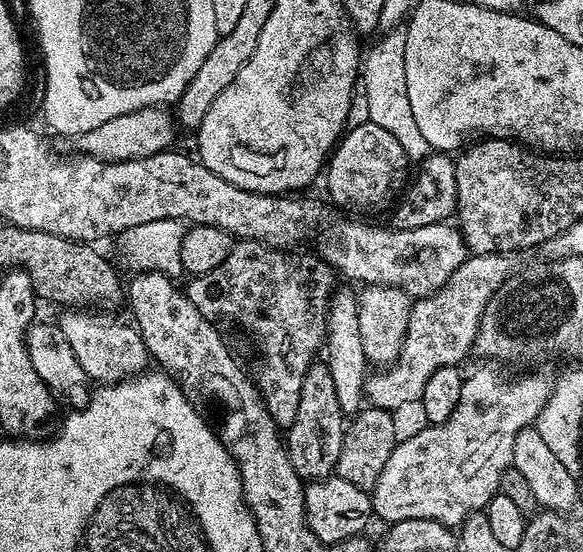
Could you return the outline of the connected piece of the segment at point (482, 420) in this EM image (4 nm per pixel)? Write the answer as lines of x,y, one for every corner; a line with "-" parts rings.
482,363
482,368
477,368
473,373
464,377
467,391
459,394
459,406
455,406
455,410
451,414
451,418
447,418
447,422
442,424
429,424
418,430
414,436
398,439
395,450
391,450
391,458
387,458
387,464
383,466
383,472
379,474
379,478
373,483
371,489
371,499
373,502
373,516
376,519
385,520
386,525
395,522
403,522
411,518
423,518
424,520
434,520
440,524
445,524
451,529
456,529
471,512
480,512
491,502
491,498
498,495
501,479
506,470
508,470
513,462
513,451
515,450
515,438
519,438
519,430
536,425
537,415
543,410
543,406
547,402
547,398
551,394
553,384
545,376
536,376
535,373
529,372
526,376
504,376
500,372
500,367
494,366
492,363

